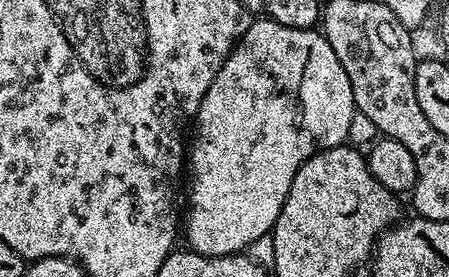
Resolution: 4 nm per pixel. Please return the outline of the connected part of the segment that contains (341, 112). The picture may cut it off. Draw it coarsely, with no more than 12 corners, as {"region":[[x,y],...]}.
{"region":[[253,18],[186,151],[187,246],[247,252],[358,112],[316,29]]}

